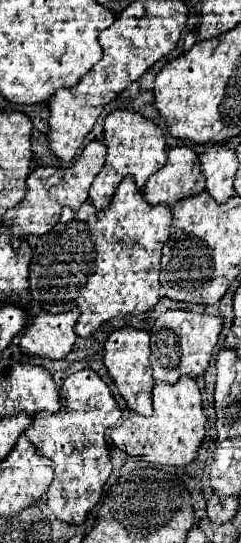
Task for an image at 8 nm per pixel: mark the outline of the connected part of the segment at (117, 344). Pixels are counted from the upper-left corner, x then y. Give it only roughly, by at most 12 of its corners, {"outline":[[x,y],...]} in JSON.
{"outline":[[149,333],[109,334],[103,362],[129,410],[149,416]]}

